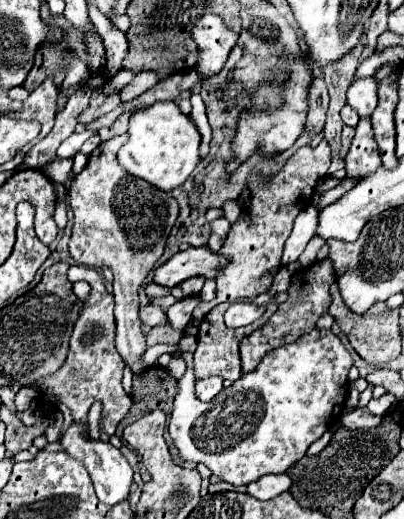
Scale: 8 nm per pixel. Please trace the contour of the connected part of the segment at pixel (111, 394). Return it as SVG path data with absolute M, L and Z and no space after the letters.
M80 264L70 266L68 270L70 280L86 280L92 286L92 294L88 300L84 300L84 310L74 326L72 338L70 338L70 352L68 352L68 362L56 372L50 374L48 378L42 378L38 382L38 388L42 392L42 400L52 400L56 396L66 408L70 408L72 418L78 422L86 422L86 414L92 406L92 402L102 400L104 410L102 416L104 420L104 430L112 436L118 422L124 418L124 414L132 406L132 398L126 394L122 388L122 372L124 372L124 362L120 354L114 354L114 334L116 334L116 322L114 322L114 304L112 304L112 294L108 294L102 274L96 272L94 268L86 268Z

